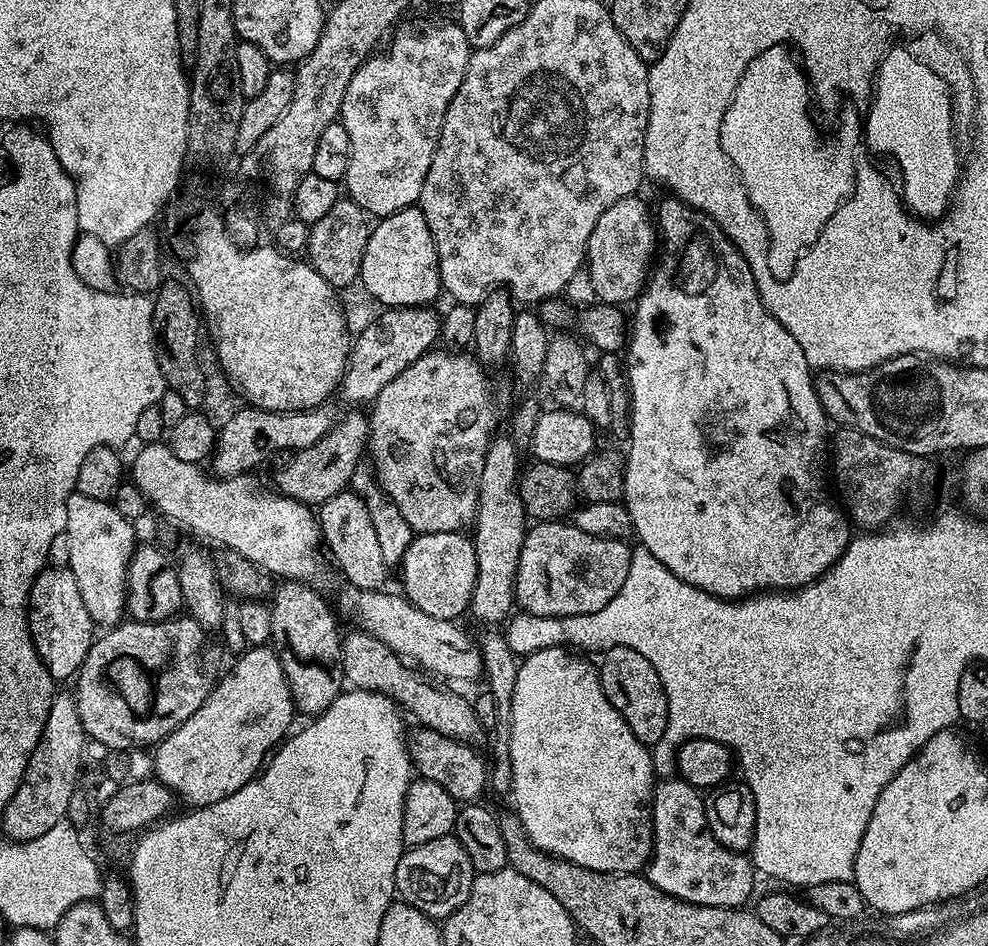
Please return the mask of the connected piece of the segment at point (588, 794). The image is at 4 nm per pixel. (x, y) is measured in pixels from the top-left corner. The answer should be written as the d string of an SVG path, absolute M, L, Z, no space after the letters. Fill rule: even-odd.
M567 647L543 648L532 652L519 661L517 682L513 692L513 722L510 730L510 756L513 764L513 782L511 798L516 799L515 815L520 817L524 832L532 839L532 845L541 852L549 852L563 860L574 862L578 866L586 866L599 872L615 872L617 874L636 874L647 865L652 858L652 789L654 773L652 770L651 751L634 738L634 730L626 726L622 714L614 710L610 698L602 690L599 671L583 655L569 650Z

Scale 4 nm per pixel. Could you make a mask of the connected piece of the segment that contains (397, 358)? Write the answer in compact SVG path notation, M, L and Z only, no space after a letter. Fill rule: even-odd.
M432 306L389 308L381 311L380 316L355 337L348 366L344 369L344 379L338 389L348 406L371 405L386 382L394 382L406 366L433 351L435 344L432 343L441 339L442 319L441 313L436 313L434 309Z

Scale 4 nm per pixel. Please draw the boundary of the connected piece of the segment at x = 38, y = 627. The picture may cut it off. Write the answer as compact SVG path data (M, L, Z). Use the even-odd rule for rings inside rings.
M46 566L32 581L32 588L28 592L28 629L38 658L42 658L53 680L71 681L79 673L90 650L94 639L94 625L86 610L86 602L82 602L78 578L74 578L67 567Z

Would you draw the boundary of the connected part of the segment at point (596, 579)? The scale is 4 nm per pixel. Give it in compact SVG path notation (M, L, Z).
M572 522L533 523L524 534L515 603L532 616L581 616L602 610L630 574L632 548L624 544L615 536L586 534Z

